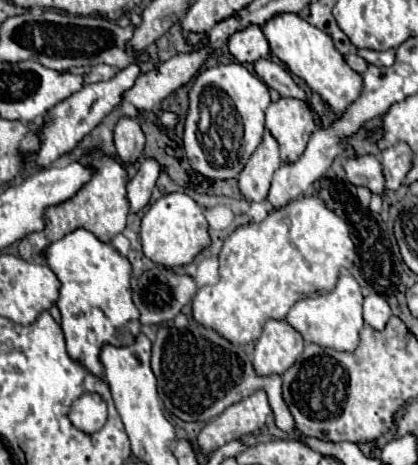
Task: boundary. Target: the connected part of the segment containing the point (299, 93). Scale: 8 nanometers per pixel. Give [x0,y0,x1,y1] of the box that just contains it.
[254,60,322,126]

